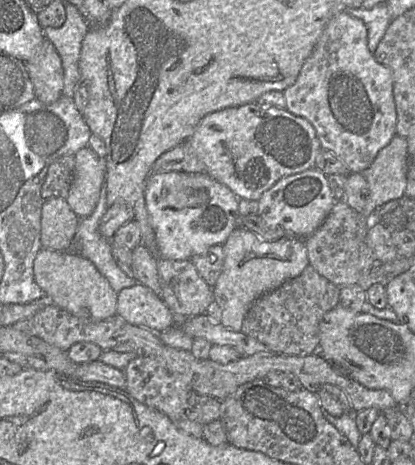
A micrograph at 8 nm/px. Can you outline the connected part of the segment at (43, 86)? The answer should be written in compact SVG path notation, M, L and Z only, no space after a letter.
M45 38L37 54L26 61L26 68L35 97L39 101L51 104L63 95L64 72L61 58L49 40Z

